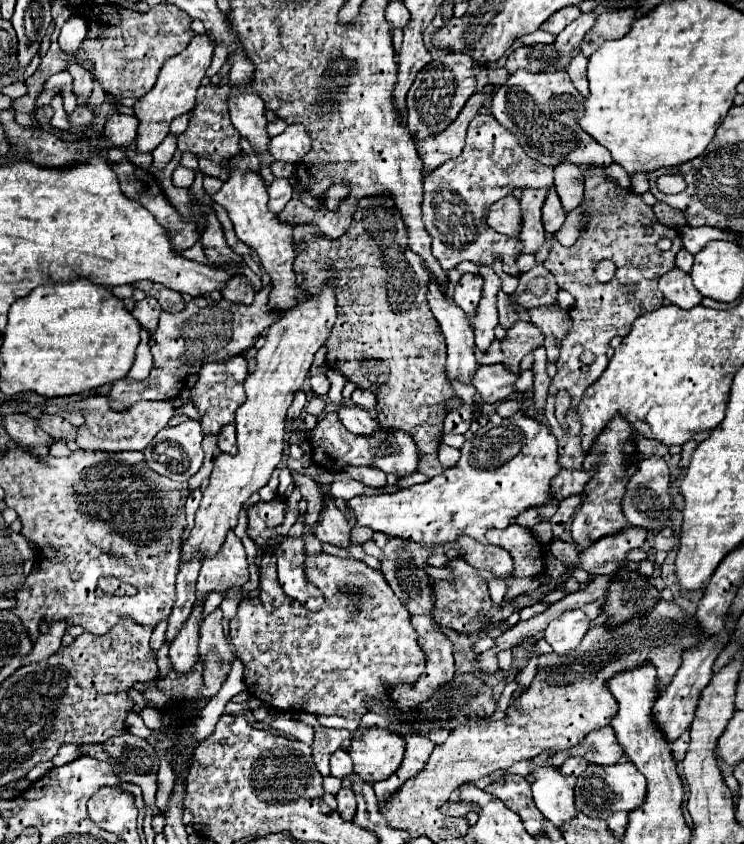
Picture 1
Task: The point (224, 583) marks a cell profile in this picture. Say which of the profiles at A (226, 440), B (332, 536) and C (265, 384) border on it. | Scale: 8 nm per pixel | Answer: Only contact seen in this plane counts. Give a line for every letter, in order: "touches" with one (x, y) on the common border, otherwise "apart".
A: apart
B: apart
C: touches (221, 545)

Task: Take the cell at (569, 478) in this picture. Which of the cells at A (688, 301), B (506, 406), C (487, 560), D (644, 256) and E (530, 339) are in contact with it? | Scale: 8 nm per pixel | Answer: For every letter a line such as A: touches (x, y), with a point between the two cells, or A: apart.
A: apart
B: apart
C: apart
D: touches (571, 467)
E: apart

